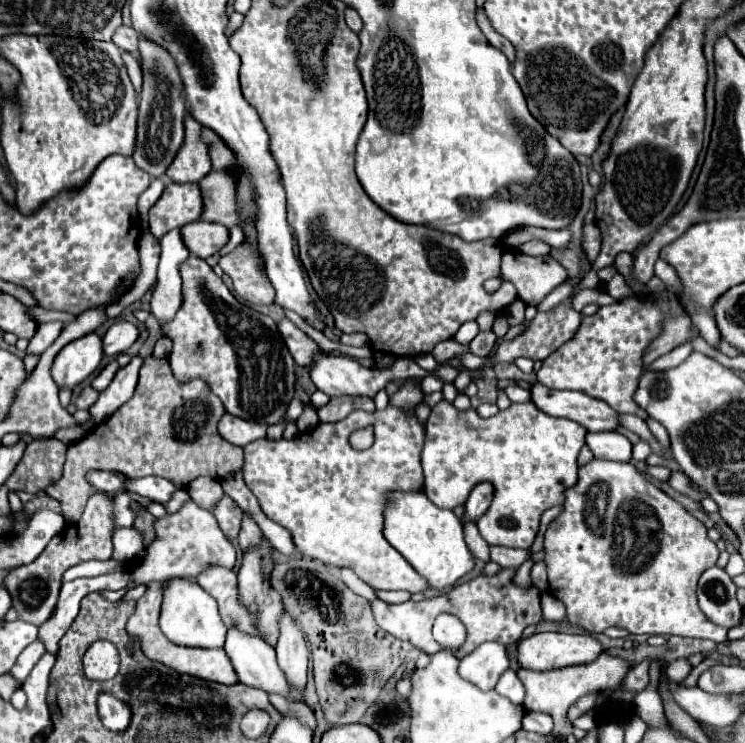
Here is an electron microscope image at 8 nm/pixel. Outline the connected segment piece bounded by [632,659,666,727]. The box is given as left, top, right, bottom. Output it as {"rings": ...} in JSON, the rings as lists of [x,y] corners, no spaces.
{"rings":[[[654,659],[650,665],[650,683],[648,687],[638,693],[634,697],[632,709],[642,717],[644,723],[648,725],[666,725],[666,717],[664,717],[664,707],[662,707],[662,699],[658,695],[658,673],[660,673],[660,659]]]}

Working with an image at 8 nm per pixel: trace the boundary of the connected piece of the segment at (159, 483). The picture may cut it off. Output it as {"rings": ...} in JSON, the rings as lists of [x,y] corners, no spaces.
{"rings":[[[142,477],[142,479],[126,481],[126,491],[142,493],[156,503],[166,503],[170,495],[176,491],[176,487],[164,477]]]}

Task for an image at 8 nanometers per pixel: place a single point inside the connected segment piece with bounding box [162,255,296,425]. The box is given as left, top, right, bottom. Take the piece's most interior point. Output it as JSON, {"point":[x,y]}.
{"point":[237,351]}

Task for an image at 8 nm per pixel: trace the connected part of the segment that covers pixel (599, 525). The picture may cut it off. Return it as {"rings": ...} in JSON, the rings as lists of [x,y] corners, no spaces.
{"rings":[[[592,459],[586,465],[582,465],[578,469],[578,483],[568,487],[564,491],[564,503],[562,503],[562,513],[558,517],[554,517],[554,521],[548,525],[546,533],[544,533],[544,563],[546,563],[546,571],[548,571],[548,591],[558,597],[564,605],[566,605],[566,615],[568,621],[586,629],[588,633],[604,633],[604,629],[608,627],[622,627],[628,633],[646,633],[646,635],[684,635],[684,637],[706,637],[712,639],[716,643],[724,643],[726,641],[726,629],[718,627],[714,623],[710,623],[706,619],[706,615],[700,611],[698,601],[696,601],[696,583],[700,579],[700,575],[708,569],[714,567],[718,561],[718,547],[714,541],[708,539],[706,535],[706,527],[702,525],[702,521],[698,521],[694,515],[690,515],[676,499],[672,499],[670,495],[666,495],[664,491],[660,491],[654,483],[650,483],[638,469],[634,463],[614,463],[614,461],[606,461],[606,459]]]}

